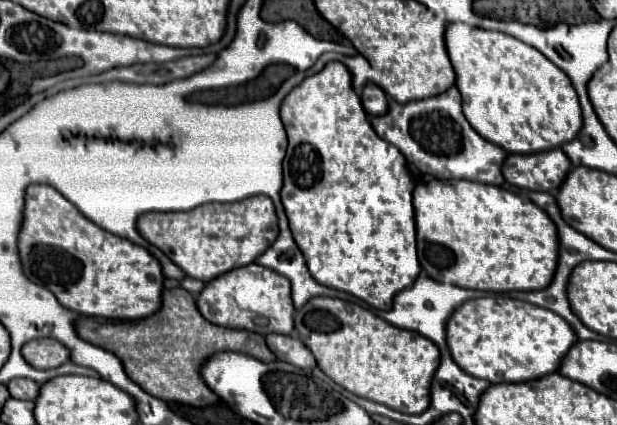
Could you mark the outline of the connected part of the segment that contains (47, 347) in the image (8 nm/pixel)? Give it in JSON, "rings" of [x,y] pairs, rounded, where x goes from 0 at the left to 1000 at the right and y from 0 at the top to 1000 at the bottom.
{"rings":[[[53,798],[34,821],[41,849],[57,868],[86,868],[112,849],[112,826],[92,798]]]}

